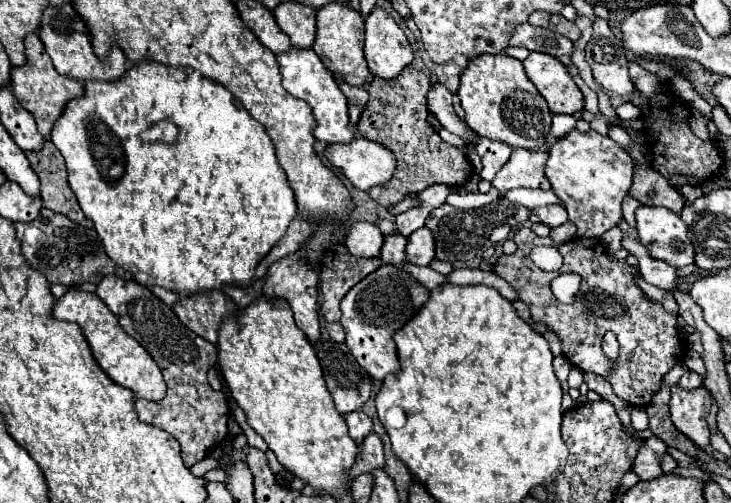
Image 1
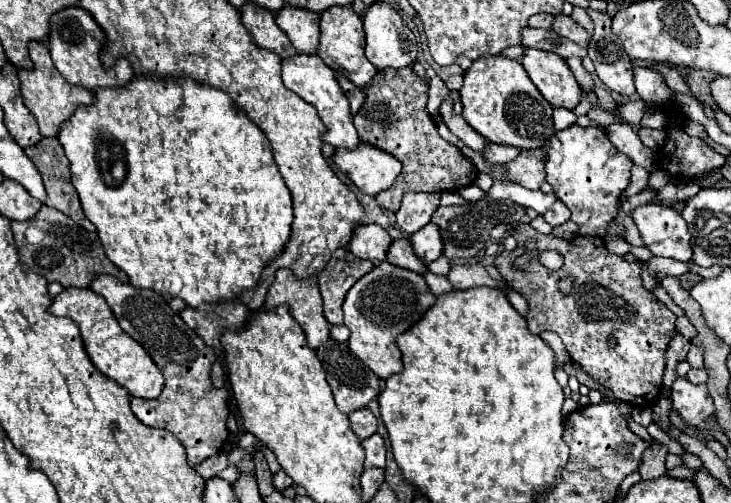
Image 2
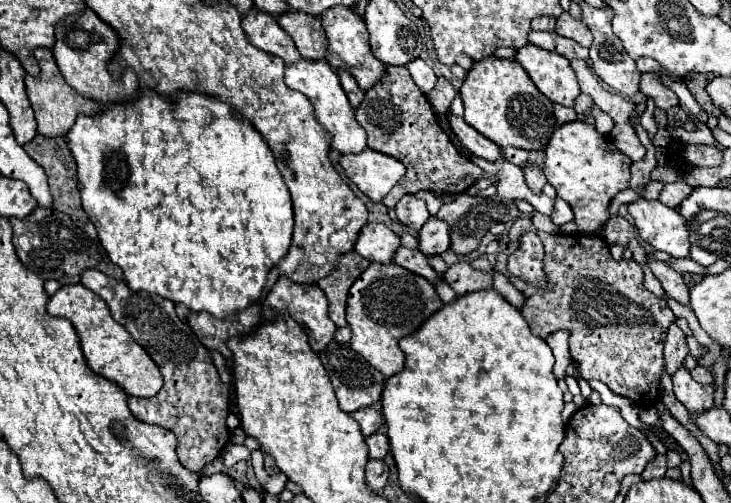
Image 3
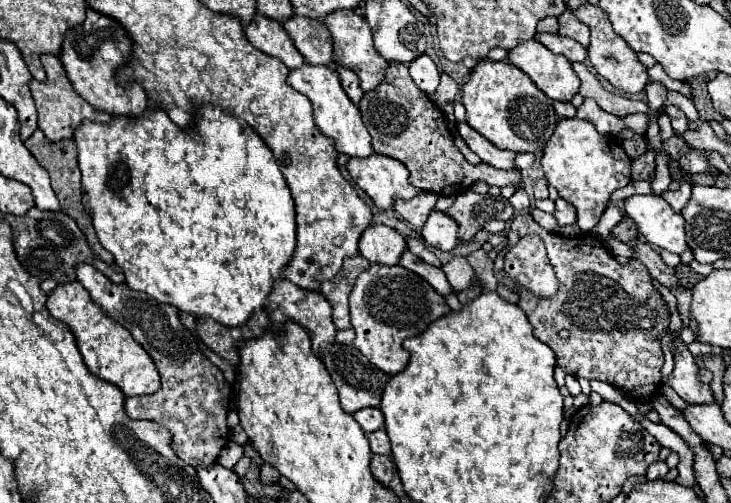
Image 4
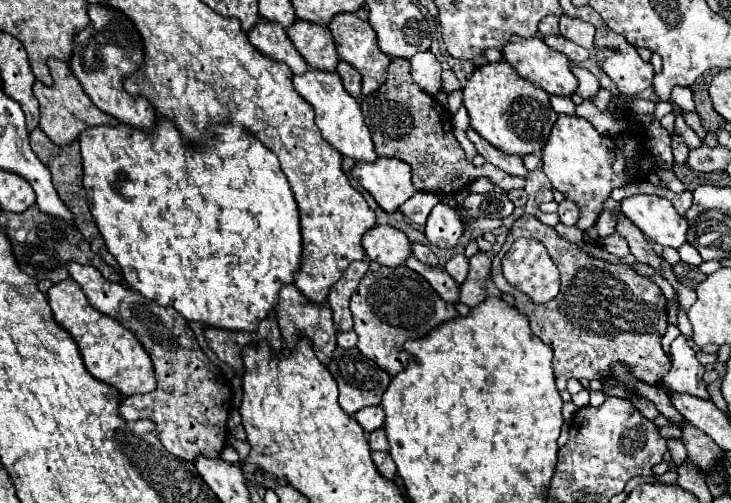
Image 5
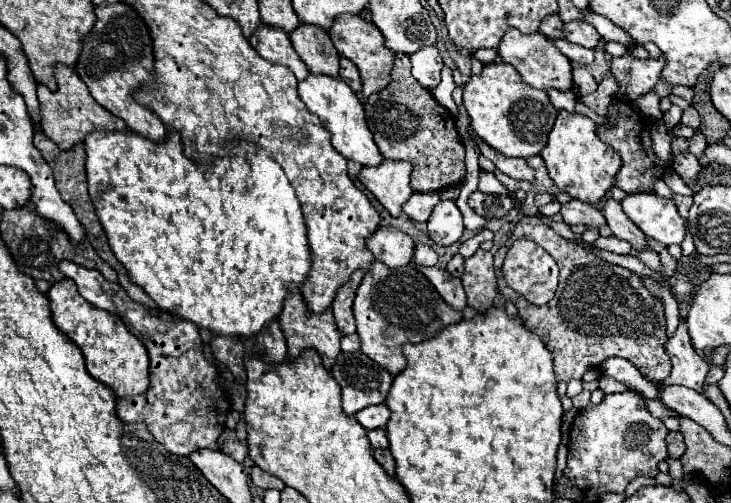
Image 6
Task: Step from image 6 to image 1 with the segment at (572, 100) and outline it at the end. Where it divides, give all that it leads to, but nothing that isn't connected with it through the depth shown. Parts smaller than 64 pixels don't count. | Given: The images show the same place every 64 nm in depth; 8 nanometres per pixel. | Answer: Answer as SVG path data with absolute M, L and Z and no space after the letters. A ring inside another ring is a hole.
M554 114L554 120L552 120L552 136L556 138L562 138L564 132L572 130L576 126L576 118L570 116L570 114Z

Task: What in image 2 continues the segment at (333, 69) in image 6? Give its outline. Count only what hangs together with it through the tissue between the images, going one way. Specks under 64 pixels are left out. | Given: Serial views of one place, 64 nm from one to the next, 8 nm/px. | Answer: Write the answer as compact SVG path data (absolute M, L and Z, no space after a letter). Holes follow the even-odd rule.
M284 6L276 14L276 24L288 34L292 46L300 54L318 54L318 42L320 42L320 26L318 26L318 14Z

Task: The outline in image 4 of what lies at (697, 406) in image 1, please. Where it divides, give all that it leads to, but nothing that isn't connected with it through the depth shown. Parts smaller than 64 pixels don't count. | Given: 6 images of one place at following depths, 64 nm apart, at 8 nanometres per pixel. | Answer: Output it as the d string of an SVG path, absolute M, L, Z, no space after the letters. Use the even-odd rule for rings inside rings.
M676 338L674 350L676 350L676 354L674 354L676 366L674 366L672 374L668 376L668 384L678 392L678 396L682 396L690 404L714 402L710 386L706 386L698 380L698 376L696 376L698 364L682 338Z

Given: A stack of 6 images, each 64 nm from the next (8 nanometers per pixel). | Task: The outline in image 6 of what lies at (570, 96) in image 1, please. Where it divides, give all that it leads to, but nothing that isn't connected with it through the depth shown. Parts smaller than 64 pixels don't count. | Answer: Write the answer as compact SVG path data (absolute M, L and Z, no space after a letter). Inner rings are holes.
M510 28L500 46L498 46L498 56L502 62L508 62L512 64L518 74L522 76L522 80L534 88L540 88L540 90L550 90L550 88L558 88L558 90L570 90L572 88L572 66L570 66L570 60L558 50L552 46L552 40L546 38L542 32L536 32L536 34L522 34L520 30L516 28Z

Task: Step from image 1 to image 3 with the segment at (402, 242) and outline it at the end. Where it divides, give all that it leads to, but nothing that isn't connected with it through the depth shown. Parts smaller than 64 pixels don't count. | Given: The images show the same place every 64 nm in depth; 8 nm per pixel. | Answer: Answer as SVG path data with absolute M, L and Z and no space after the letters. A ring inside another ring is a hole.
M400 246L400 248L396 250L394 262L396 262L398 266L402 266L402 268L410 270L410 272L416 272L416 274L420 274L420 276L428 278L434 286L442 280L442 276L440 276L440 274L438 274L430 264L428 264L426 256L424 256L422 252L418 252L418 250L410 250L410 248Z

